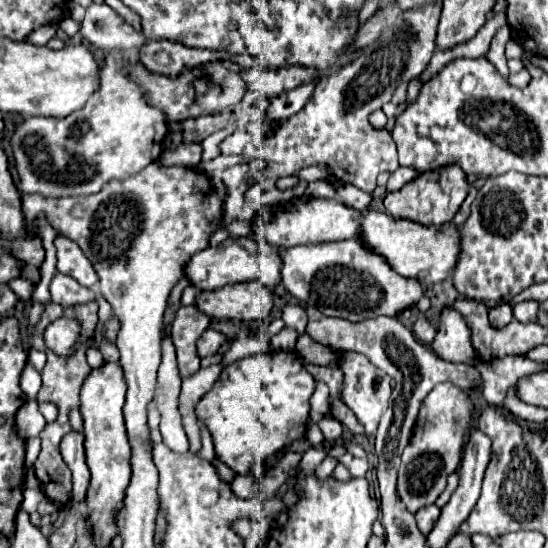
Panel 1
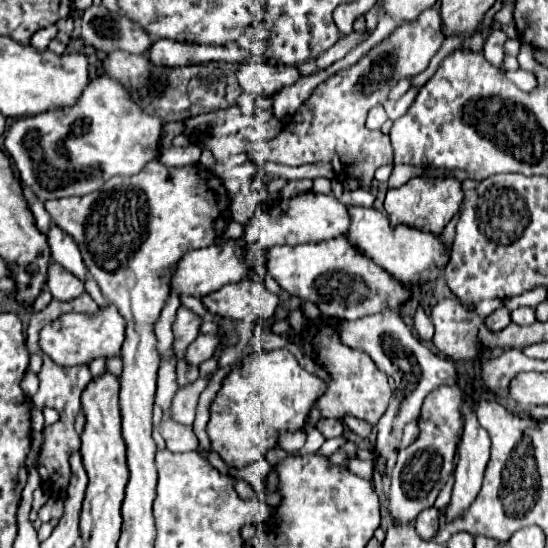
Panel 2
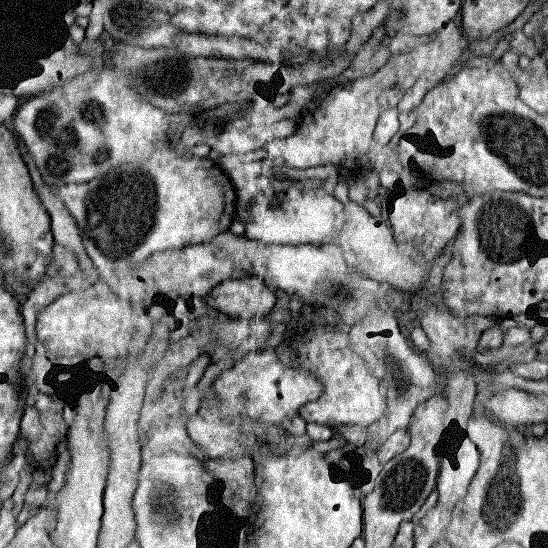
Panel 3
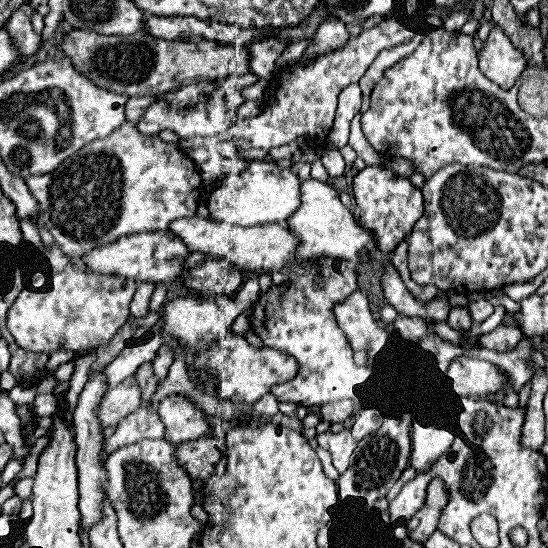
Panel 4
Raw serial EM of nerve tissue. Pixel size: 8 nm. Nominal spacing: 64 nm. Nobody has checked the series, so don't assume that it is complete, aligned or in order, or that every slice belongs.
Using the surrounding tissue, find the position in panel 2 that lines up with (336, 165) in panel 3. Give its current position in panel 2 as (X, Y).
(328, 161)

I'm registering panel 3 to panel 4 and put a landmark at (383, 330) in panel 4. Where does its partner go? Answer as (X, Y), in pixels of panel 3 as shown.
(412, 354)

